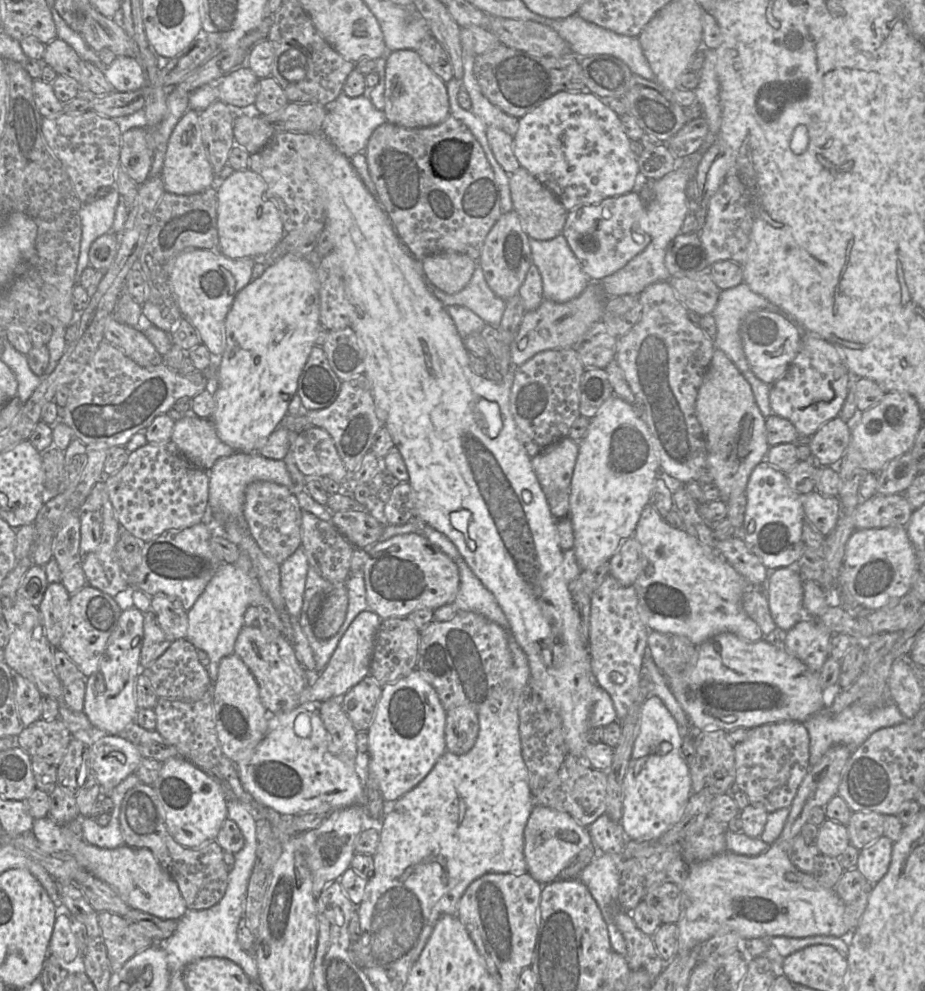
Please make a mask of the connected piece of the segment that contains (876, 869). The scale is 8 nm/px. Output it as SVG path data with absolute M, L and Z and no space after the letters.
M881 836L859 851L856 868L872 884L879 882L887 873L894 842Z

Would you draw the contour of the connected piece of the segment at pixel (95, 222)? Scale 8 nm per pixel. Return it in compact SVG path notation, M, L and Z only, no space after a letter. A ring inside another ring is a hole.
M113 189L101 198L92 198L89 202L83 203L79 211L82 234L75 274L76 284L79 284L82 271L89 265L88 252L91 244L101 235L112 232L120 199L118 191Z

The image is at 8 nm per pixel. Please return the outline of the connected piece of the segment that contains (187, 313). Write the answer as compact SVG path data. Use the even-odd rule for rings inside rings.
M187 249L172 259L168 275L170 287L176 297L183 318L198 331L202 343L212 354L222 355L225 345L225 320L238 292L251 281L254 260L231 259L217 251L207 249Z

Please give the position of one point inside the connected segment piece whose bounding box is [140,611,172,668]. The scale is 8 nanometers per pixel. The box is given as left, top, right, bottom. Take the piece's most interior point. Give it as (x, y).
(155, 642)

